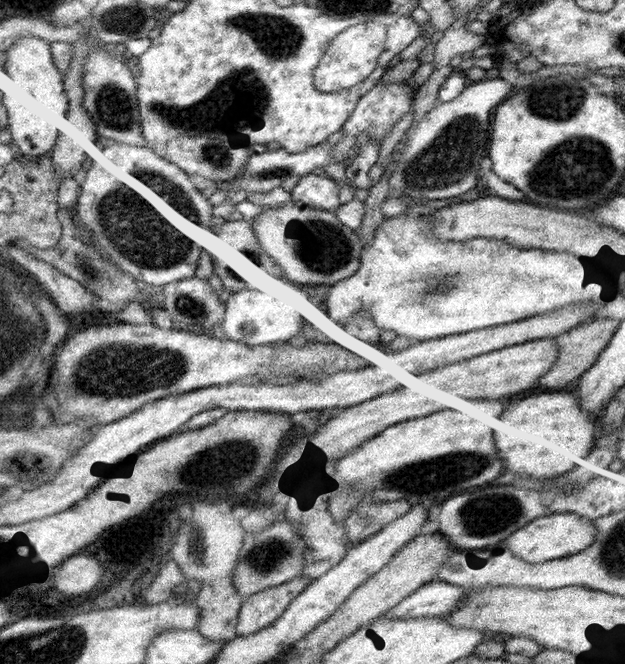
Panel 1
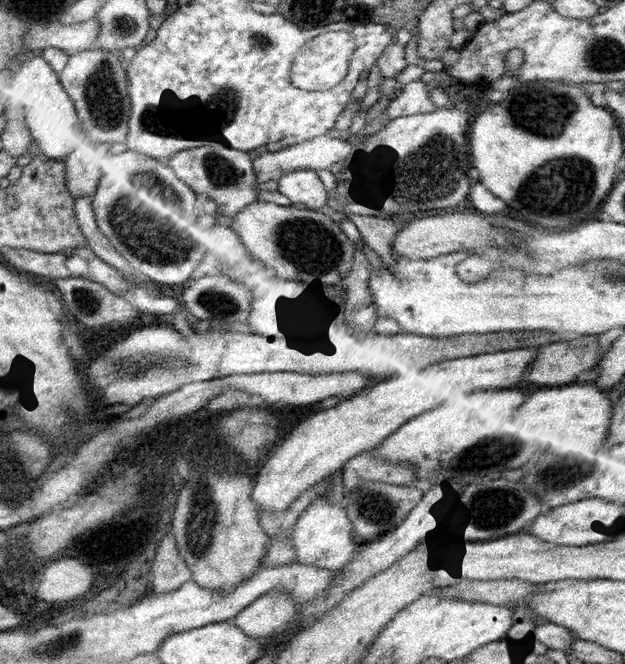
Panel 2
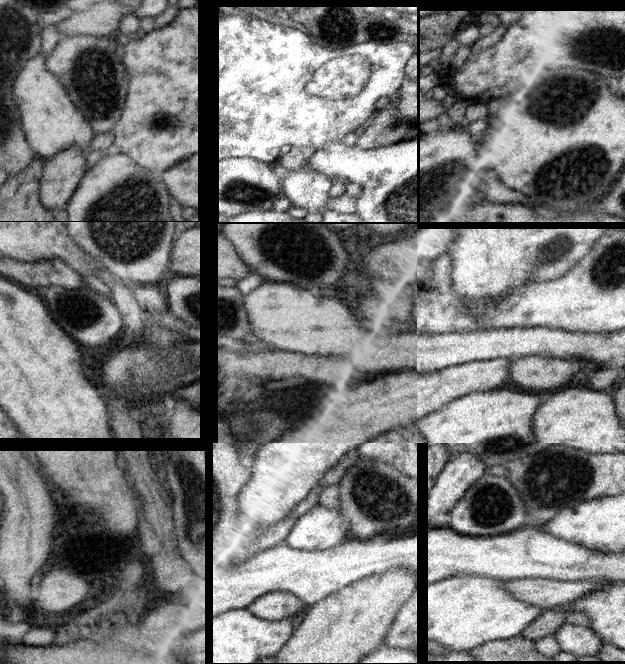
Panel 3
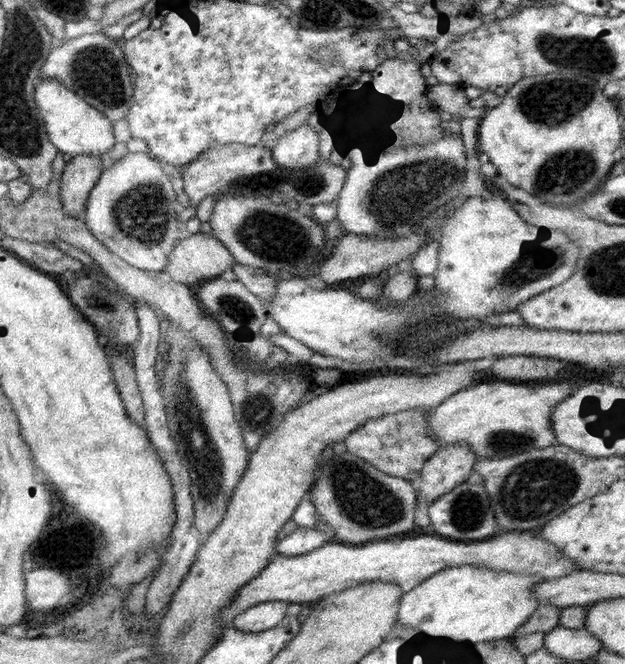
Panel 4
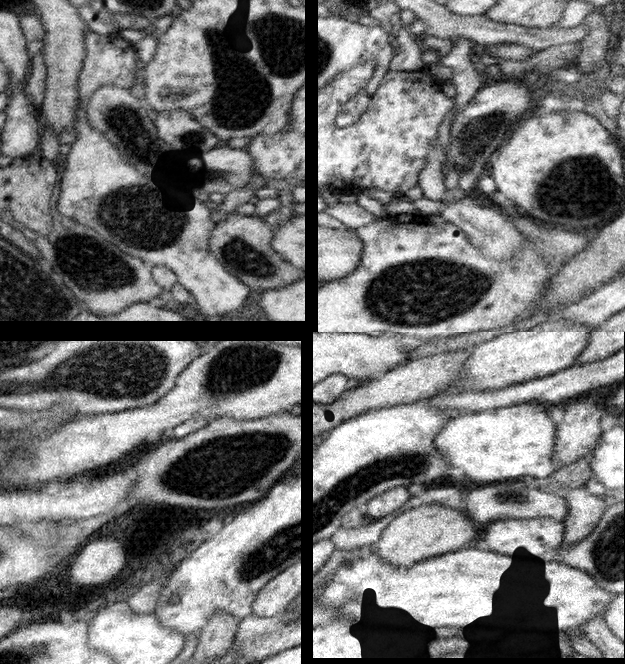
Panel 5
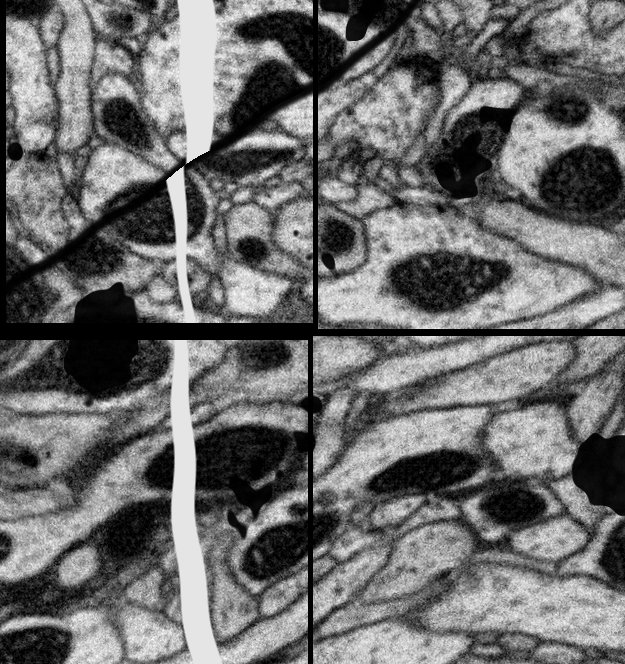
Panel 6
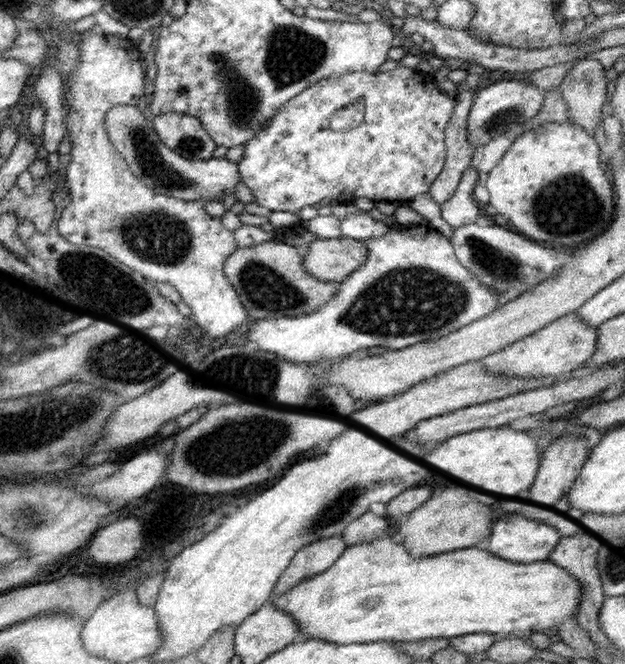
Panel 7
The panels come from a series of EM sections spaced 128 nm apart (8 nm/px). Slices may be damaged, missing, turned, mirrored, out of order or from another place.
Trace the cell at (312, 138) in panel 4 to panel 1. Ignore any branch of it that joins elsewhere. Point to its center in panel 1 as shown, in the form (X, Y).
(320, 193)

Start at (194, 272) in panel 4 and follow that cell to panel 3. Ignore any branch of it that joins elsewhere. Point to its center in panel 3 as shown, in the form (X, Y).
(193, 252)

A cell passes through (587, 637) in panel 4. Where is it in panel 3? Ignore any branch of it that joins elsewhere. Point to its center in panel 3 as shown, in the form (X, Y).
(572, 640)

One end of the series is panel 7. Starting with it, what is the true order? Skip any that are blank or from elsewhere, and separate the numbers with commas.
7, 5, 6, 1, 2, 3, 4

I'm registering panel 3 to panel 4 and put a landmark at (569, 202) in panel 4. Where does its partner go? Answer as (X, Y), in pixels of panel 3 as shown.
(574, 197)

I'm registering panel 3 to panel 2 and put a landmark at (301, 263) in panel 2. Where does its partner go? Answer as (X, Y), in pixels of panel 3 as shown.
(300, 271)

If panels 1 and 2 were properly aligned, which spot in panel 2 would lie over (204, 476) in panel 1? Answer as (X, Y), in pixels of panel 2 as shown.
(214, 467)

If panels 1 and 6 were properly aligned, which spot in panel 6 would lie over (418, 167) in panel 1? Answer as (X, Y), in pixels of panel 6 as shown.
(425, 162)

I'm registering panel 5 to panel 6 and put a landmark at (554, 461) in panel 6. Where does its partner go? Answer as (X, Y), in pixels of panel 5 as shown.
(547, 457)

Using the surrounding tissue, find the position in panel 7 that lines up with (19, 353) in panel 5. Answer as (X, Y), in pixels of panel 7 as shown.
(33, 340)

